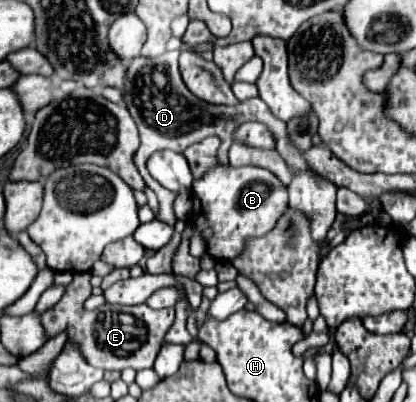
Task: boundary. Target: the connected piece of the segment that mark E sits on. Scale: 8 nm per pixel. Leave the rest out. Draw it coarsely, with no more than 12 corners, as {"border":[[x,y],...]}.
{"border":[[75,274],[42,313],[106,371],[150,369],[174,307],[84,311],[92,275]]}

